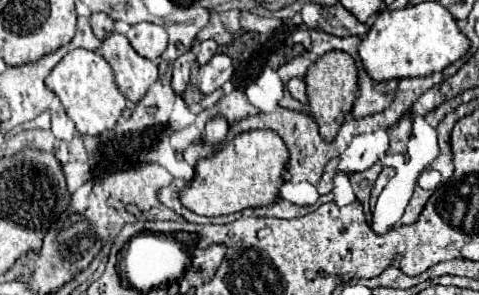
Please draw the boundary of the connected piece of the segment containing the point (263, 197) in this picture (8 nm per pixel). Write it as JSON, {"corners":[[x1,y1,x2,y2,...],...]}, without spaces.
{"corners":[[271,129,239,133,231,143,209,159,201,159,195,167,195,177,181,193,181,203,197,215,217,217,243,211,247,207,271,205,279,197,283,173,289,161,285,141]]}

